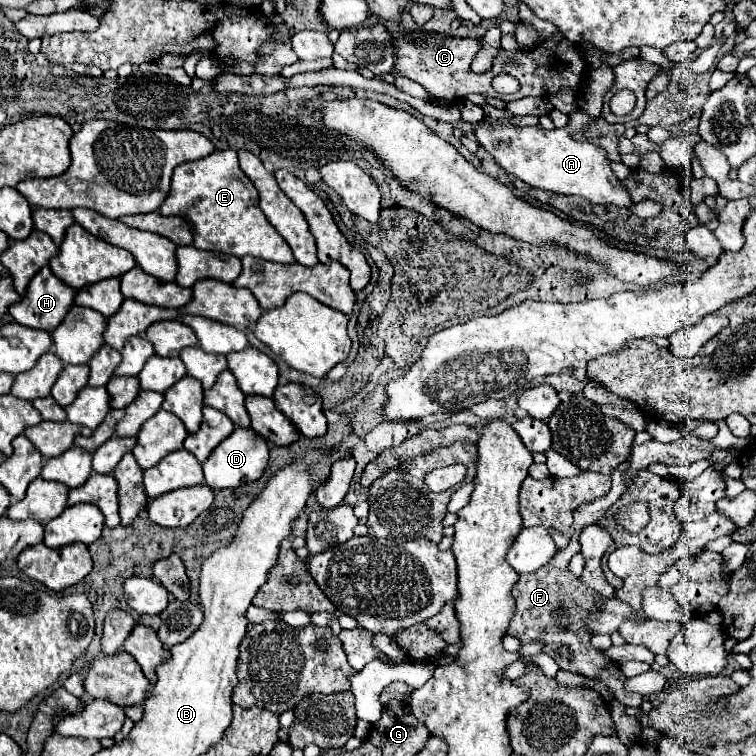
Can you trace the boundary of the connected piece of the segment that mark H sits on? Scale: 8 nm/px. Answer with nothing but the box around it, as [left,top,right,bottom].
[9,267,77,331]

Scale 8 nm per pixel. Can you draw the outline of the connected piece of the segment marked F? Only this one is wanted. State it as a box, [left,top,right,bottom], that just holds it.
[507,461,643,707]

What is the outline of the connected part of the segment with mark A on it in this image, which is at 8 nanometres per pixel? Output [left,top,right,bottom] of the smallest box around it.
[475,121,631,207]

